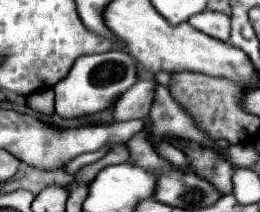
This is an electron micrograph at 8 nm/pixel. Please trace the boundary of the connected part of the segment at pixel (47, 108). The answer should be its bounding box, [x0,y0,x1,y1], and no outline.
[27,88,55,117]

